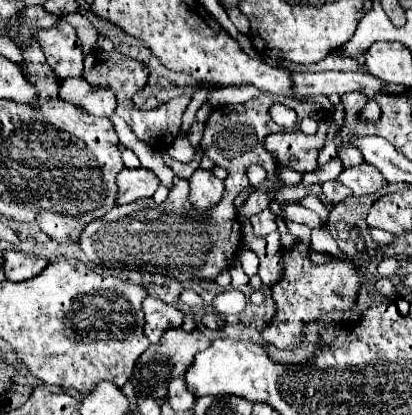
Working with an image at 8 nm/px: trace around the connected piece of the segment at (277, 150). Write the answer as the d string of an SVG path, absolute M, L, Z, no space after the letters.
M319 121L319 131L311 137L301 131L273 133L265 139L265 147L279 167L293 167L297 173L309 173L319 167L317 155L325 145L327 129L327 123Z

